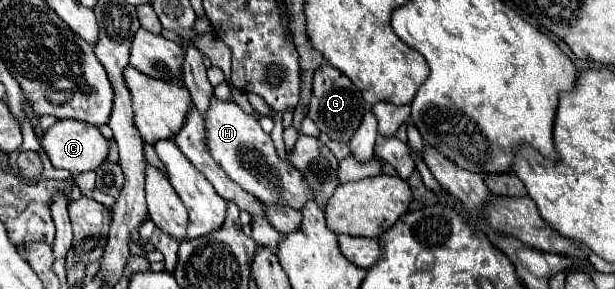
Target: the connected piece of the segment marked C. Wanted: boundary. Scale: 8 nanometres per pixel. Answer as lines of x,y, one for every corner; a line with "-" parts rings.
57,120
43,136
41,136
41,148
47,152
51,158
51,164
55,168
69,170
71,174
81,174
85,170
95,170
101,162
107,160
109,144
101,136
101,132
87,124
87,122
77,122
77,120

